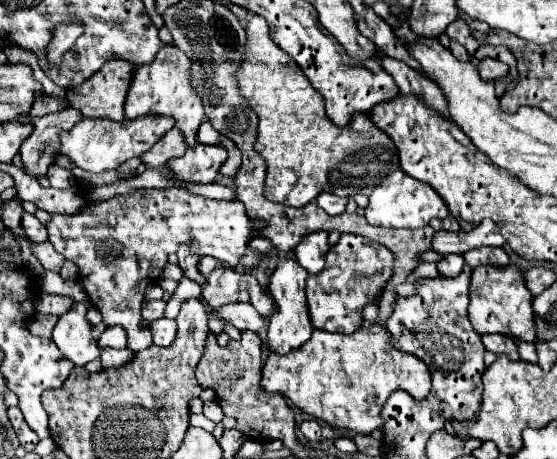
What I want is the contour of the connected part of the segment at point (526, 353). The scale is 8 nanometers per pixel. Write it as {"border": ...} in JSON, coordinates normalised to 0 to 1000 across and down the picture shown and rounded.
{"border":[[[928,747],[928,760],[932,760],[932,778],[939,786],[953,786],[953,791],[964,786],[964,769],[961,769],[961,752],[957,747]]]}

